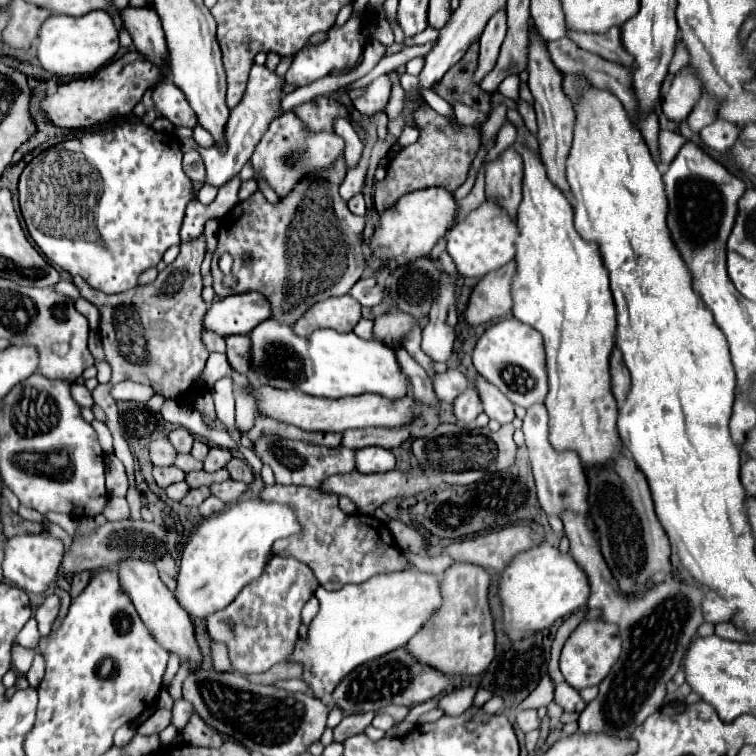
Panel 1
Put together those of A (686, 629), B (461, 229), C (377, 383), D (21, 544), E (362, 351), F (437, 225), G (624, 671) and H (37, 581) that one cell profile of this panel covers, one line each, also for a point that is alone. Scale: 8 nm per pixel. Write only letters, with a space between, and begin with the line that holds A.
A G
B
C E
D H
F

